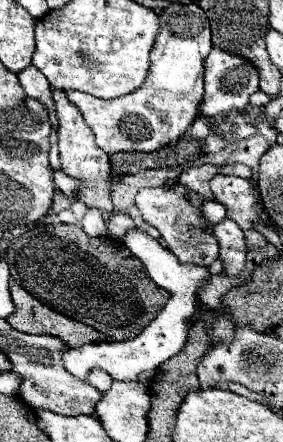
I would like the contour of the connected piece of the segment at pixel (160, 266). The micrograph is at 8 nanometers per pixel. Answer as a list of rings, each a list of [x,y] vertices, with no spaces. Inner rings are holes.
[[[138,228],[128,230],[120,240],[128,246],[128,250],[132,250],[142,260],[142,264],[148,270],[148,276],[160,288],[168,290],[172,296],[170,296],[168,304],[164,306],[164,310],[156,316],[156,320],[152,320],[142,330],[140,336],[126,340],[126,342],[92,342],[92,344],[84,344],[80,348],[70,348],[68,352],[64,352],[66,370],[80,380],[84,380],[92,368],[106,370],[114,380],[136,380],[140,372],[158,368],[162,362],[166,362],[168,358],[178,354],[182,350],[188,330],[190,330],[190,318],[194,314],[198,290],[204,286],[204,282],[210,276],[208,270],[202,266],[180,264],[178,258],[168,248],[164,248],[156,238],[148,236],[146,232],[142,232]]]

